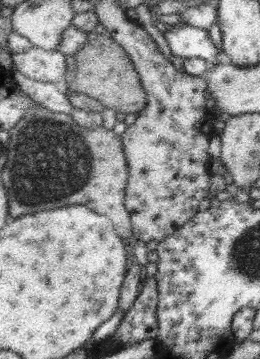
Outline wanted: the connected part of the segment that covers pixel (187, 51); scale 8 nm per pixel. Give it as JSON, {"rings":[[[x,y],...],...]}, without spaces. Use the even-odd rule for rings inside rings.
{"rings":[[[180,25],[173,31],[165,31],[165,40],[176,58],[176,61],[189,57],[205,59],[210,66],[219,63],[219,49],[205,29],[193,25]]]}

